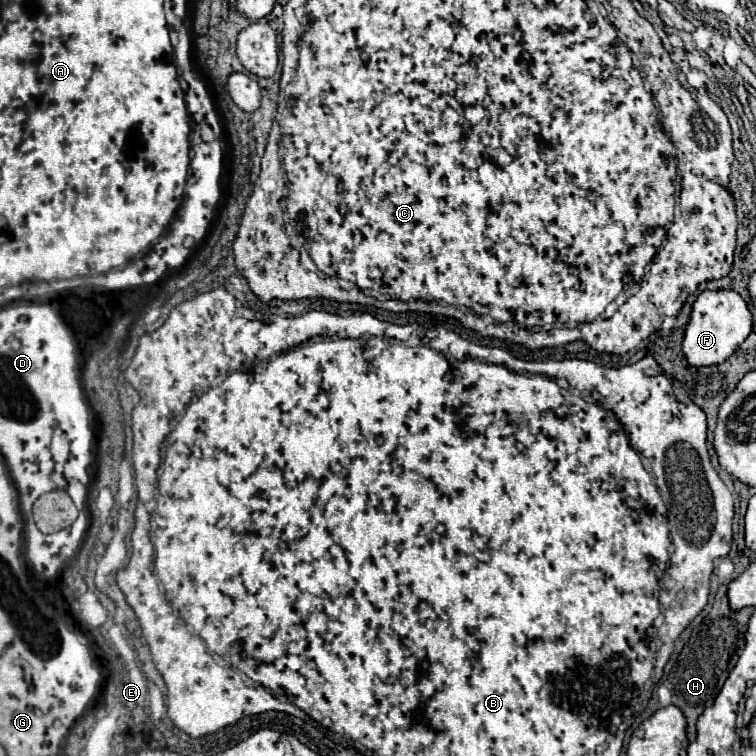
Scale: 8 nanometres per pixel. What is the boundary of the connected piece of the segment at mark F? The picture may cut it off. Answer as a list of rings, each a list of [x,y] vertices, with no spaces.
[[[702,291],[692,305],[690,321],[682,339],[682,353],[692,367],[710,367],[724,363],[736,347],[750,335],[752,315],[746,301],[736,291]]]

